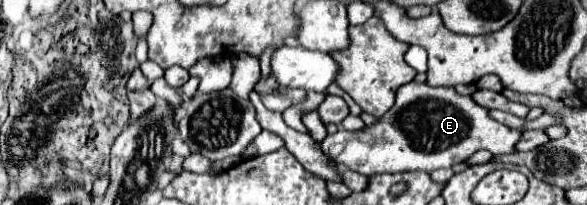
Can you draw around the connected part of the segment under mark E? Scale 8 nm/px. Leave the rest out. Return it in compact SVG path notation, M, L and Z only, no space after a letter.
M412 80L400 86L394 106L378 124L366 126L360 132L338 130L336 134L328 134L322 142L322 150L334 162L372 176L382 172L432 172L436 168L450 168L466 162L480 148L502 156L514 152L518 140L520 130L492 120L488 110L478 106L470 96L460 96L454 88L432 88Z

